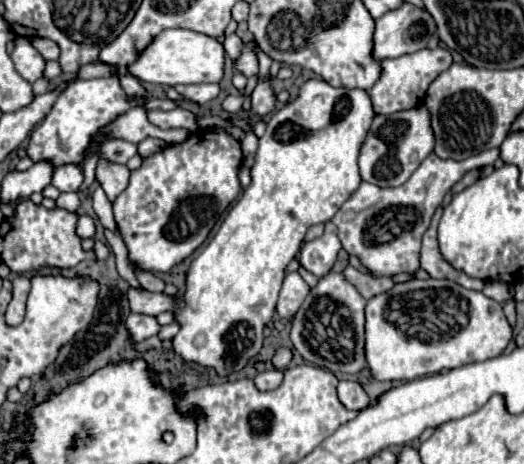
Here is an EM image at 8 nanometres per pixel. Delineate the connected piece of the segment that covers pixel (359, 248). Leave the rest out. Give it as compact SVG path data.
M486 150L480 154L474 154L470 158L464 160L452 160L452 158L438 158L434 152L430 156L426 156L426 160L416 168L416 172L400 186L394 188L380 188L376 184L370 182L362 182L360 188L352 194L350 200L346 200L340 210L334 214L332 222L338 228L338 238L342 242L342 248L348 252L348 256L354 256L360 260L360 264L364 268L370 270L370 274L374 278L382 278L382 276L396 276L396 274L412 274L420 268L420 248L422 248L422 236L430 226L430 220L436 212L436 208L442 204L442 198L450 192L450 188L470 170L480 170L484 166L490 166L498 160L498 150Z

